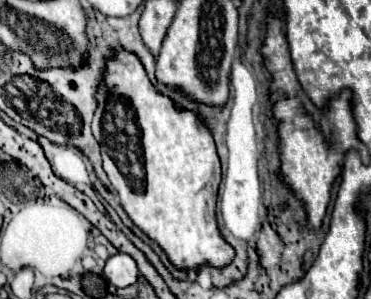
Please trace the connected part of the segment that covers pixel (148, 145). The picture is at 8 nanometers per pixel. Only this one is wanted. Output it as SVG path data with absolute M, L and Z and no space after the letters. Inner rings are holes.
M120 51L112 61L108 61L106 65L106 77L104 77L104 85L102 89L98 89L98 111L94 115L94 121L92 121L92 133L96 137L96 141L100 143L102 147L102 159L104 159L104 171L112 183L112 187L118 191L118 199L120 199L120 205L124 207L126 215L132 219L132 223L142 229L154 243L160 245L160 249L166 253L166 257L170 259L170 263L176 267L176 269L200 269L204 265L208 267L226 267L230 265L230 261L234 259L234 247L230 243L224 241L224 237L220 235L218 231L218 225L216 225L216 195L218 195L218 185L220 185L220 179L222 179L222 171L220 171L220 159L218 159L218 153L216 153L216 145L214 145L214 139L212 135L208 133L208 129L198 121L198 117L190 111L178 111L174 109L174 103L170 97L164 97L164 95L158 95L154 91L154 87L150 85L148 77L146 77L146 71L142 67L142 63L138 61L136 55L130 55L128 51Z

